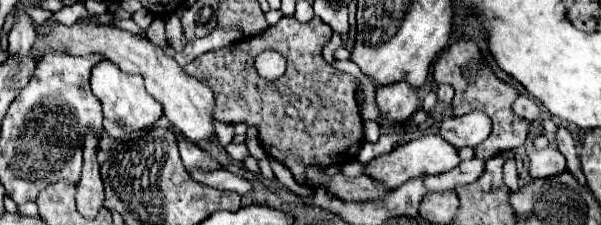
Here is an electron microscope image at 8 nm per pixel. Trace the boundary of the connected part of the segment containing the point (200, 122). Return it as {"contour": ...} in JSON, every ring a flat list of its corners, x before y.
{"contour":[[78,19,72,27,54,25,48,35,38,35,32,45,32,53,38,61,48,53,58,53,58,55,100,53,110,63,116,63,122,71,132,73,132,75,140,75,144,79,146,91,158,103,162,103,164,115,170,119,170,123,178,131,184,133,186,139,190,139,192,143,198,143,198,145,212,141,212,135,214,135,214,131,212,131,214,129,214,125,212,125,214,123,214,117,212,117,214,95,212,95,210,87,206,87,204,83,200,83,194,77,186,75,184,69,162,51,162,47,150,43,144,37,132,35,130,31,124,31,124,29,116,29,110,23,96,23,92,19,90,21]]}

